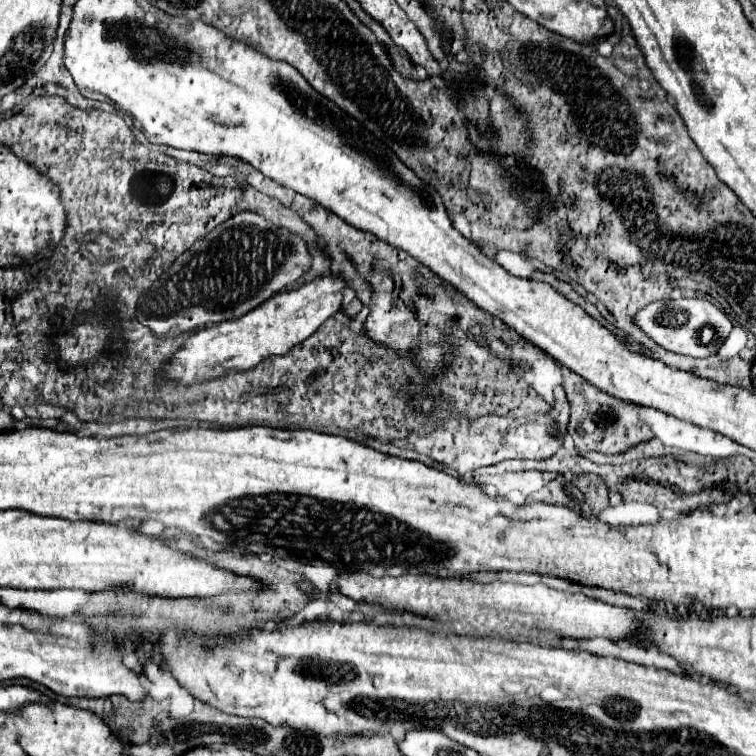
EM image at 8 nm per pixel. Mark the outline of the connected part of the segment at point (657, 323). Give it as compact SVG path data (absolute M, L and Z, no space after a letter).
M679 299L671 301L671 305L667 305L667 301L655 301L637 311L633 323L663 349L689 357L715 355L733 329L727 315L707 299Z

